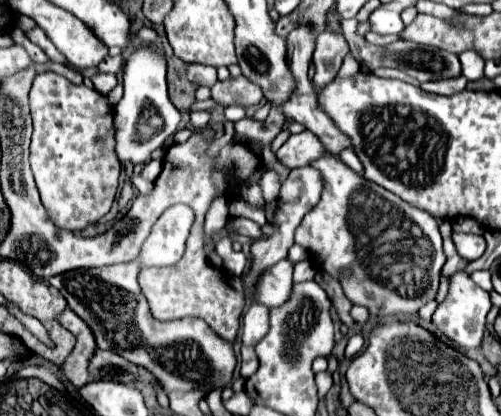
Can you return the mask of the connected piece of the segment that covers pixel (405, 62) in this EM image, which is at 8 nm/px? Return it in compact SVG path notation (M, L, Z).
M348 19L346 21L346 41L350 45L350 53L356 57L356 61L360 63L362 69L374 71L376 67L398 67L404 73L408 73L410 77L418 79L418 81L436 81L436 79L448 79L448 77L458 77L460 75L460 61L458 55L442 51L442 49L432 49L426 45L416 45L410 41L396 41L388 47L372 47L364 37L358 35L358 21L356 19Z

